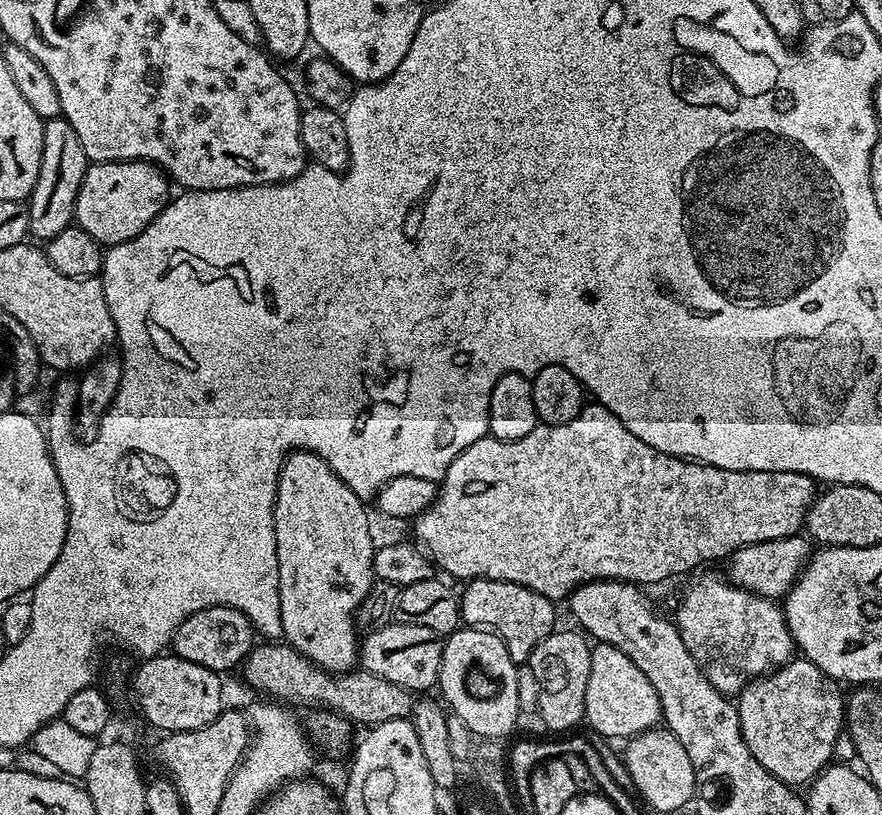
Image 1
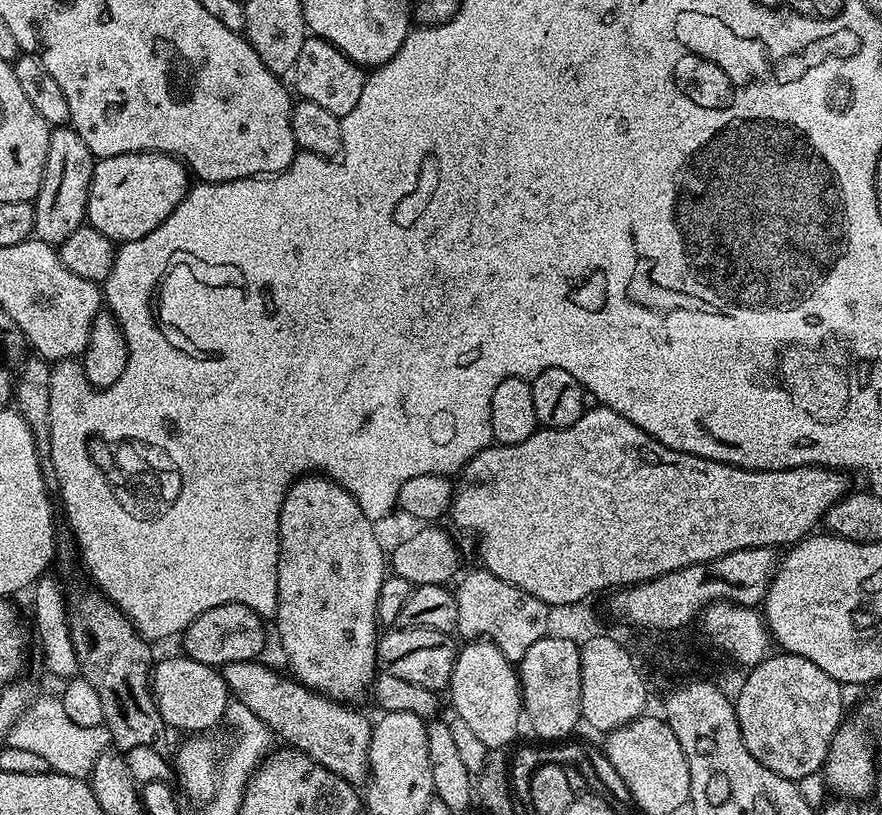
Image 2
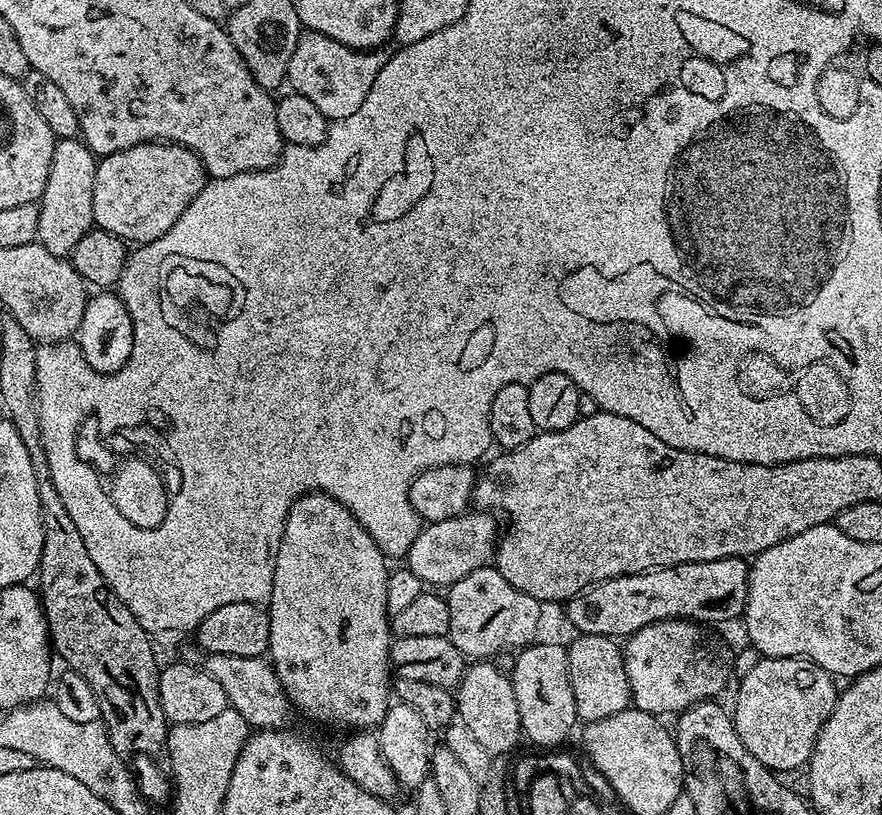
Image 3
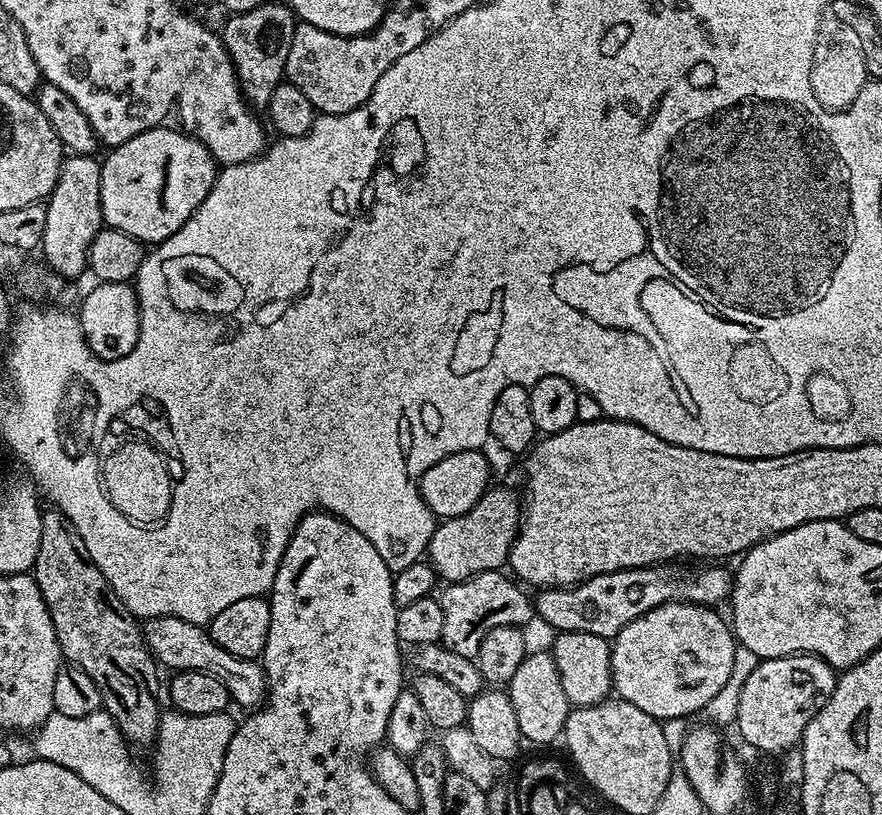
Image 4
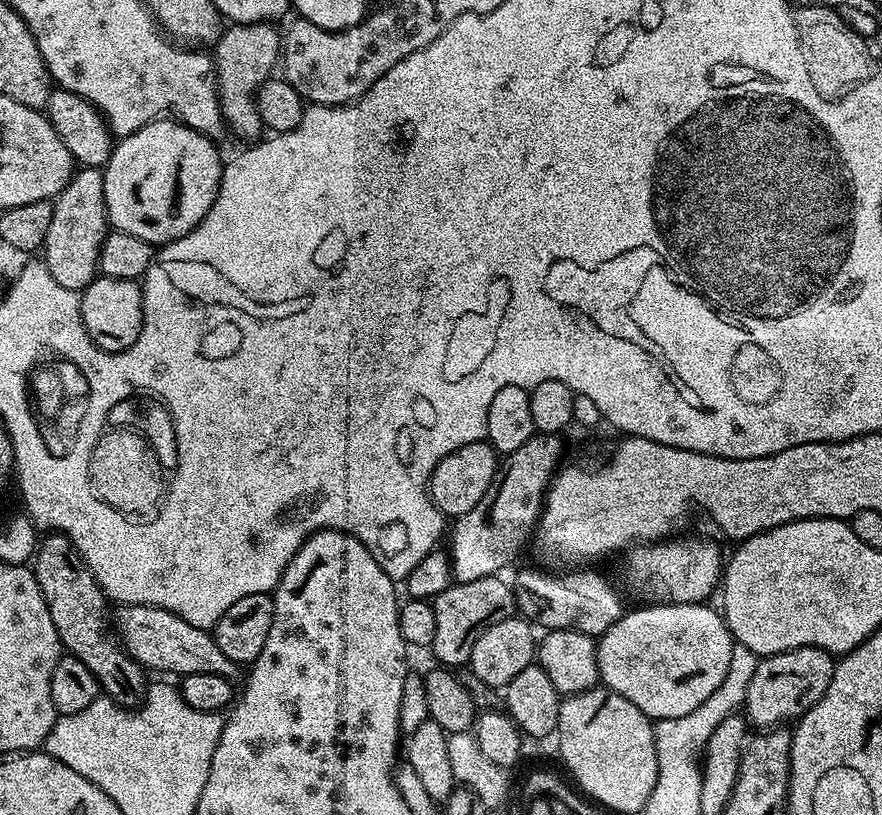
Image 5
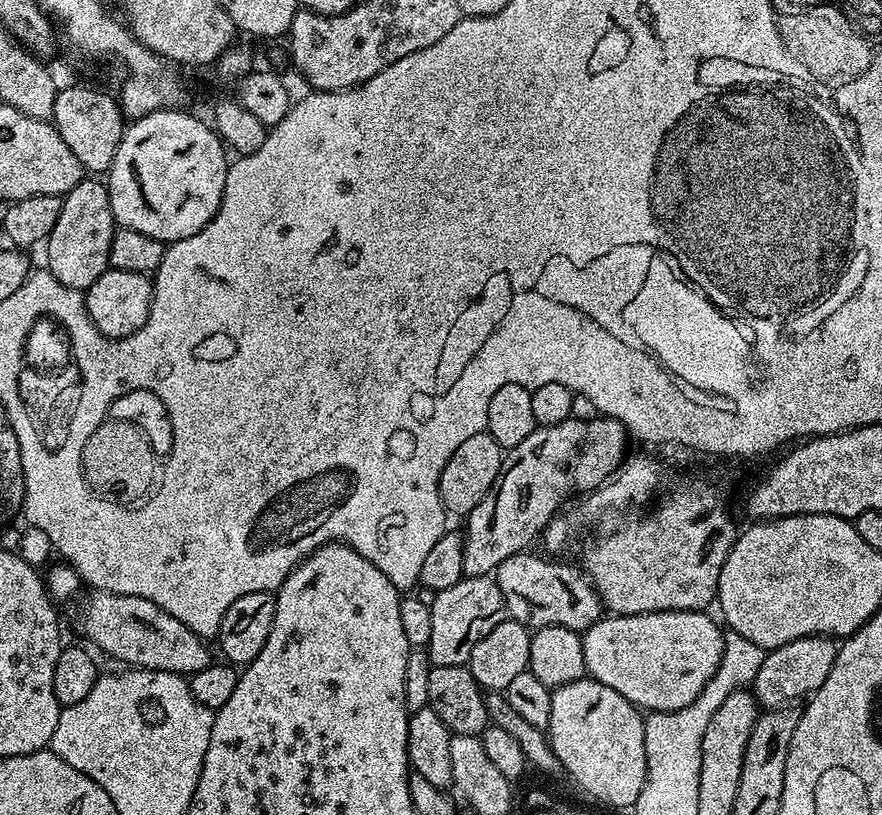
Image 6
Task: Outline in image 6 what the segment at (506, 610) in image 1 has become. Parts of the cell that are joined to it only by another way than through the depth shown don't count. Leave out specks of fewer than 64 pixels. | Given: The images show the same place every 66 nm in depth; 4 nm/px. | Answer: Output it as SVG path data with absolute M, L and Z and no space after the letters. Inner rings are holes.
M465 576L466 584L460 580L459 587L452 586L453 593L449 598L438 598L433 601L437 607L433 618L434 635L432 656L437 658L439 666L467 665L471 651L478 640L486 637L499 623L506 618L506 602L502 590L498 590L495 579L487 576Z

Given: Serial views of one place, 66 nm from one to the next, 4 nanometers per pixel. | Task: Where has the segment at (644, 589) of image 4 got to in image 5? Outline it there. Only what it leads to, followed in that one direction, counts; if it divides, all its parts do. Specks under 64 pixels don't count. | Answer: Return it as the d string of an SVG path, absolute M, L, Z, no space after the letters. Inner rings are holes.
M539 567L524 568L514 580L514 595L519 615L541 629L569 628L575 632L585 632L588 636L599 638L610 626L618 622L620 616L626 612L626 606L620 601L620 592L596 570L572 570L567 574L557 574L552 570L541 570Z

